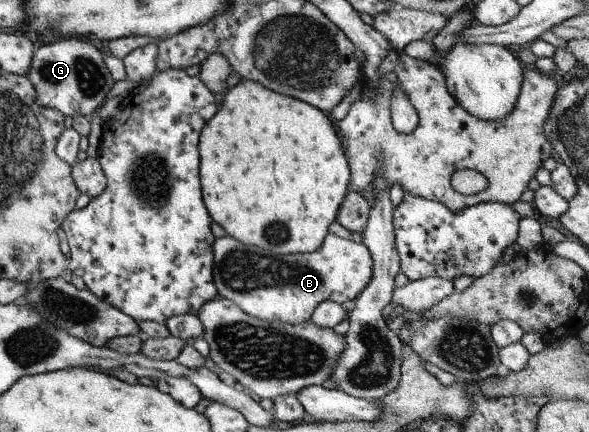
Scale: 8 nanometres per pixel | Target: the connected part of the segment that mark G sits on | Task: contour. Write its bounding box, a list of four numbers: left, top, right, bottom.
[25,36,114,117]

